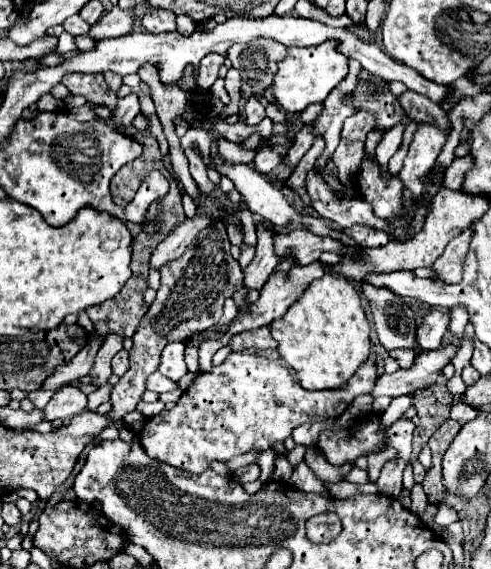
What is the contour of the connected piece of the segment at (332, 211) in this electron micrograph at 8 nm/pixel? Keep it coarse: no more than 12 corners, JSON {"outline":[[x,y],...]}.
{"outline":[[310,171],[306,191],[314,211],[340,225],[368,225],[392,235],[364,199],[338,199]]}

